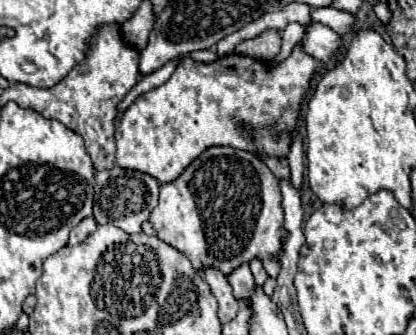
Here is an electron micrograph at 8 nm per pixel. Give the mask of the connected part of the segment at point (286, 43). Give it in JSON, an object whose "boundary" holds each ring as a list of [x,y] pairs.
{"boundary":[[[290,23],[284,31],[282,31],[282,49],[280,49],[280,53],[272,59],[272,65],[276,65],[276,63],[280,63],[282,59],[286,59],[288,55],[290,55],[290,51],[292,51],[292,47],[302,39],[302,35],[304,35],[304,27],[300,25],[300,23]]]}

